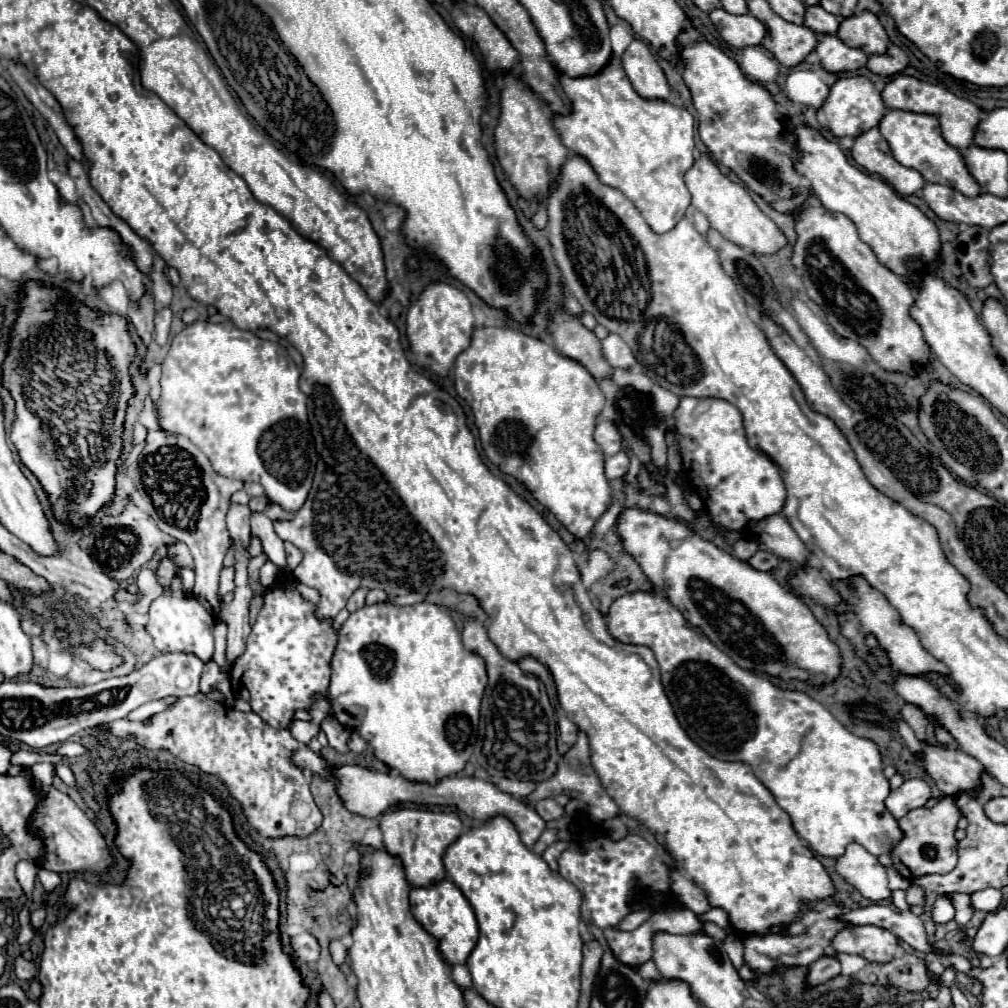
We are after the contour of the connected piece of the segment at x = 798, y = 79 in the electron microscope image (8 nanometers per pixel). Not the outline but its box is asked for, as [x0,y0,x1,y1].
[785,70,829,108]

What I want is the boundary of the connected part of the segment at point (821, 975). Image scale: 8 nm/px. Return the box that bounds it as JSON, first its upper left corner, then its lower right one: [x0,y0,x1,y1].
[807,956,841,988]

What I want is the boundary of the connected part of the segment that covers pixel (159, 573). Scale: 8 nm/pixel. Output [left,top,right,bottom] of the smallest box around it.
[155,556,179,594]

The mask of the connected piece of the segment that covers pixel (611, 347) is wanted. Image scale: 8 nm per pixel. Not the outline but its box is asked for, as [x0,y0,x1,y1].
[601,334,637,368]

